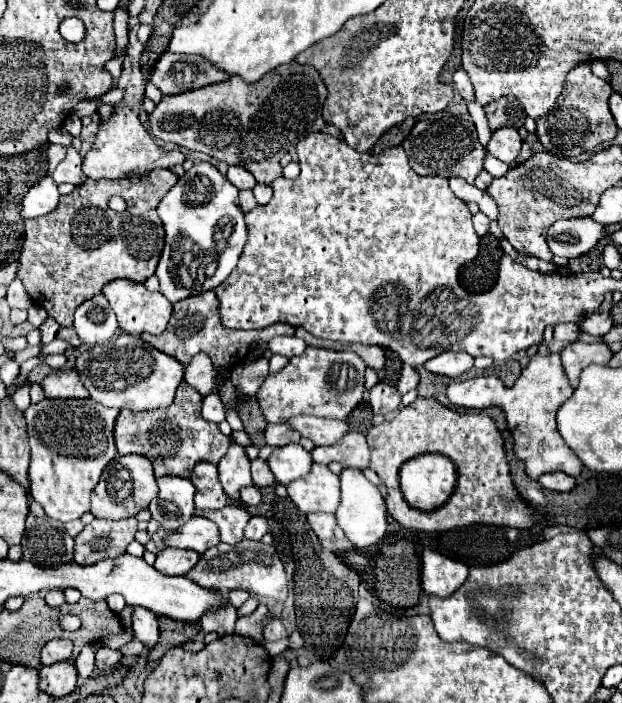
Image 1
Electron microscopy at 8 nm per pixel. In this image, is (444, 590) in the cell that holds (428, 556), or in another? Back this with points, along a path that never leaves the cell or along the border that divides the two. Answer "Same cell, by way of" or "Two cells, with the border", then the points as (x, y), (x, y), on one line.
Same cell, by way of (438, 585)

